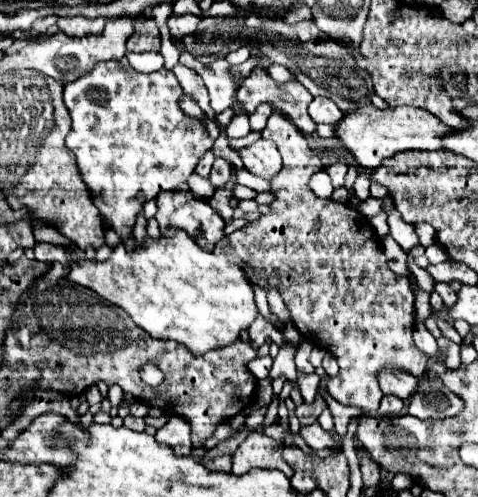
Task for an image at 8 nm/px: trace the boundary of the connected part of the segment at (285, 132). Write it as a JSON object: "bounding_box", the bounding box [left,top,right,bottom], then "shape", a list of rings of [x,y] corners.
{"bounding_box":[216,113,428,413],"shape":[[[278,113],[270,115],[268,125],[261,134],[262,138],[266,137],[278,145],[284,161],[278,177],[270,181],[270,191],[274,193],[270,213],[234,231],[232,235],[222,237],[216,247],[232,249],[246,267],[246,273],[254,275],[256,285],[264,289],[278,287],[282,301],[286,301],[288,305],[292,305],[290,301],[294,301],[294,307],[298,307],[302,313],[306,311],[312,317],[312,321],[292,323],[306,341],[312,341],[314,345],[330,351],[336,357],[340,373],[336,377],[330,377],[326,383],[330,395],[336,401],[360,407],[366,413],[376,411],[382,399],[382,391],[376,383],[380,367],[398,365],[414,377],[422,377],[428,371],[428,355],[418,351],[412,341],[414,293],[410,289],[410,283],[406,277],[400,277],[388,269],[386,257],[372,227],[366,223],[364,217],[360,217],[356,207],[334,203],[332,199],[320,199],[310,191],[308,179],[322,170],[323,166],[320,157],[308,147],[306,137],[302,137],[302,133],[298,133],[298,129],[294,129],[294,125],[286,121],[286,117],[278,117]]]}

